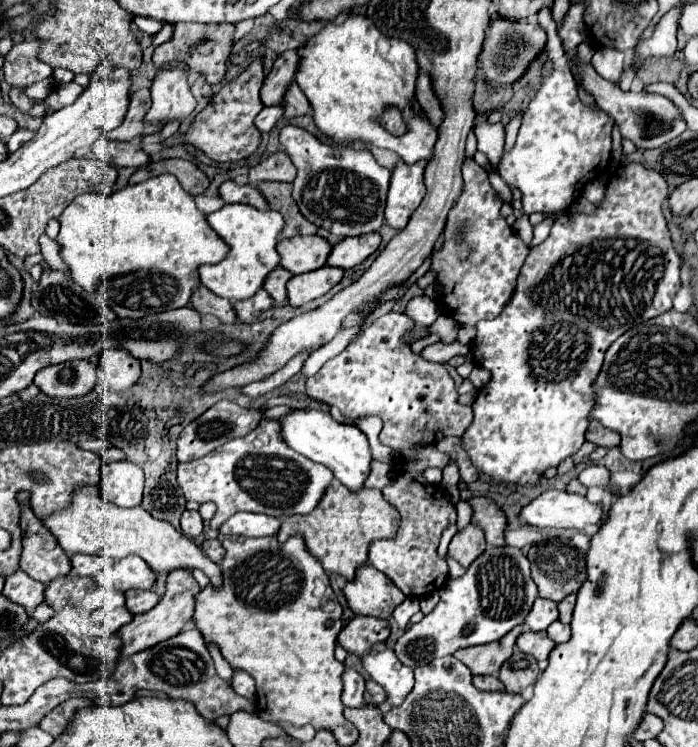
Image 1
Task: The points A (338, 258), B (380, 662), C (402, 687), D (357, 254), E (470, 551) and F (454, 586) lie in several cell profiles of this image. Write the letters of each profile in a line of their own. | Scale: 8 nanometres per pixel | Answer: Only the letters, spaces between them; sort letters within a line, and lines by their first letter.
A D
B C
E
F

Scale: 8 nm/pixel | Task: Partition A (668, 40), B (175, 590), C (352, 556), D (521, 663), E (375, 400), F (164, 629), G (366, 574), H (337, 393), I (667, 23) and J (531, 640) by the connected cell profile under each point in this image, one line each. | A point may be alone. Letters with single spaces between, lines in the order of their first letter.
A I
B F
C
D
E H
G
J

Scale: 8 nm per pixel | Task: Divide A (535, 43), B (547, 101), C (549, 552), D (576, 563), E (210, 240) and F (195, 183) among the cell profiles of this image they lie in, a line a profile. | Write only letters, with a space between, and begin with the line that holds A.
A
B
C D
E
F

